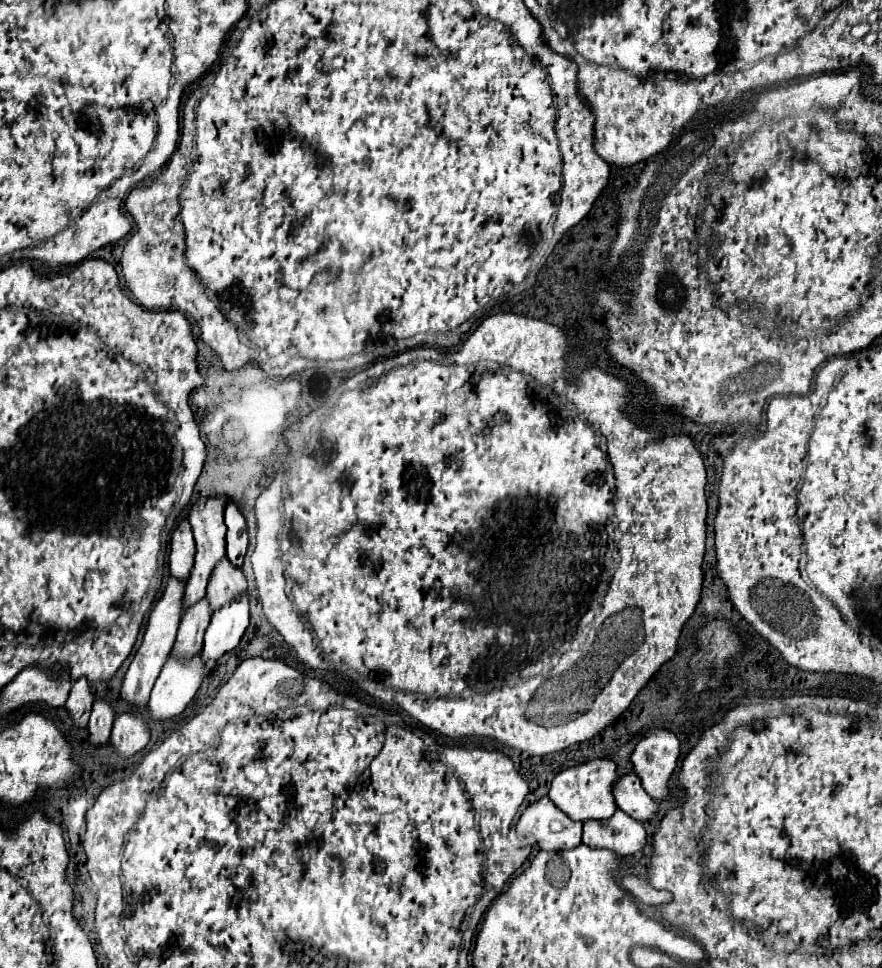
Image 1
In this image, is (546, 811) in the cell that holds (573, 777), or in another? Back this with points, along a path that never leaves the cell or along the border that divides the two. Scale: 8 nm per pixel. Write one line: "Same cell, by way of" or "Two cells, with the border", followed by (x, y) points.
Two cells, with the border (548, 795), (548, 798), (564, 814), (567, 814), (572, 820), (583, 823)

